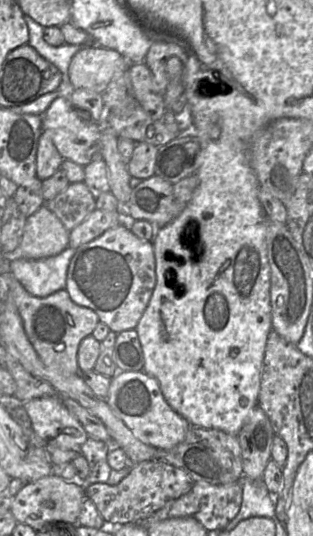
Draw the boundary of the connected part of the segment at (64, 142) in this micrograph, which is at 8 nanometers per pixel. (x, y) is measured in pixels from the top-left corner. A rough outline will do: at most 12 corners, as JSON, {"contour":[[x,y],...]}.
{"contour":[[67,96],[41,115],[63,159],[101,155],[100,125]]}

